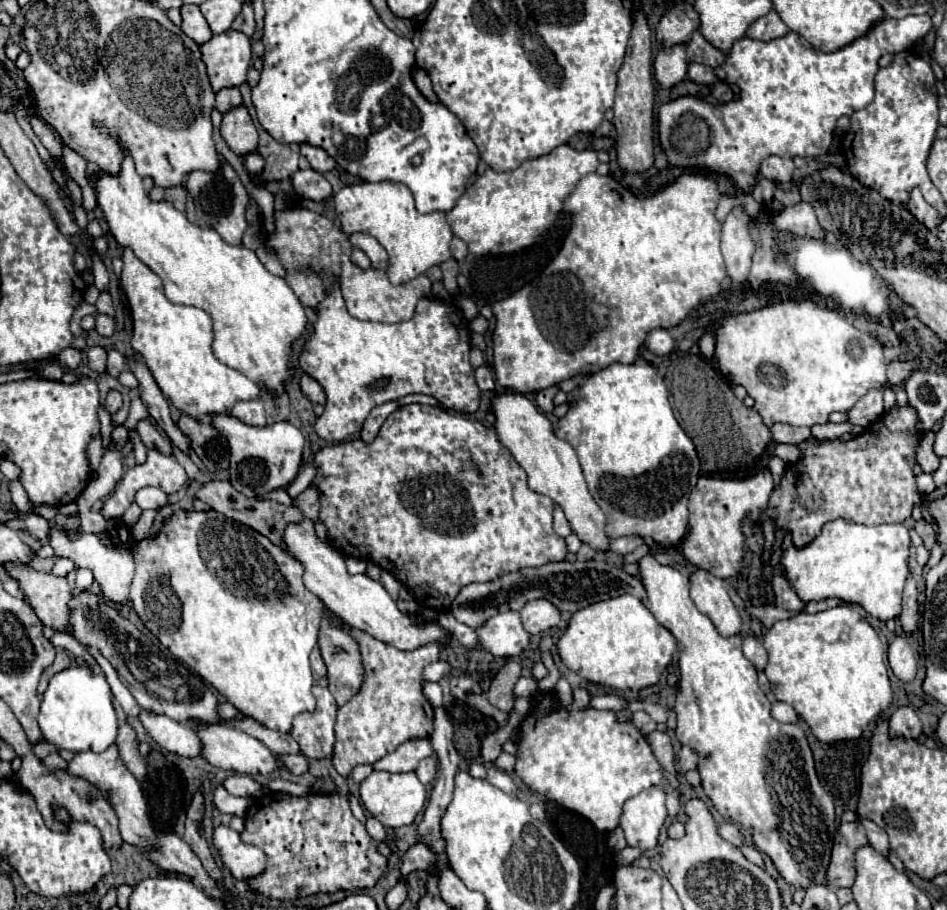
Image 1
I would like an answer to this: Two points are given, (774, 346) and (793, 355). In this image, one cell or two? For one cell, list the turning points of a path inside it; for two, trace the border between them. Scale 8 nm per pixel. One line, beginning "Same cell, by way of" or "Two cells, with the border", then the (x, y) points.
Same cell, by way of (785, 353)

